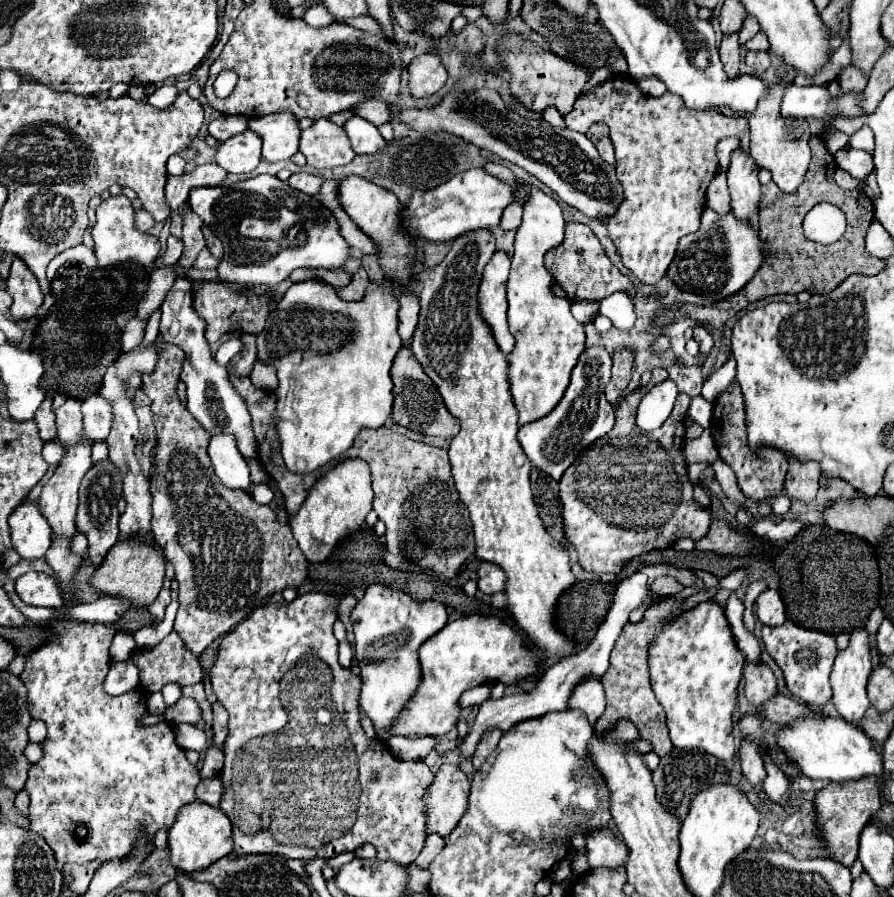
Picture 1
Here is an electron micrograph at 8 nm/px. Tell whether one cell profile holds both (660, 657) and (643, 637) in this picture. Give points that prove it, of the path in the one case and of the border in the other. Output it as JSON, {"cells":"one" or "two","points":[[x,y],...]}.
{"cells":"two","points":[[669,737],[664,709],[659,703],[651,685],[649,649],[656,642],[659,633],[662,633],[665,627],[674,623],[680,615]]}

